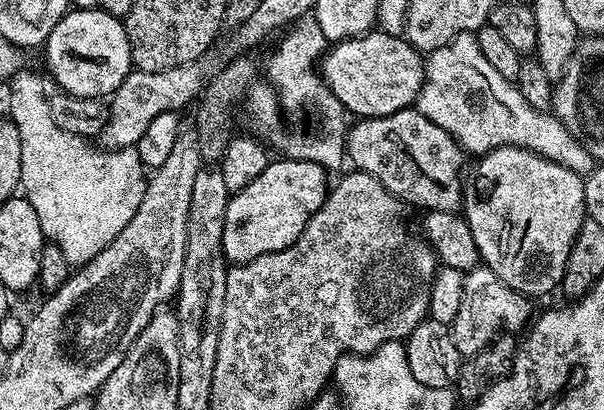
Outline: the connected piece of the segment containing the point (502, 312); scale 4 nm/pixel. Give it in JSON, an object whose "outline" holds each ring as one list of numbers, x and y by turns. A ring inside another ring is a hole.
{"outline":[[479,266,469,269,462,281,460,310,456,310,456,318,448,325,452,342,456,342,459,357,475,356,480,350,487,348,498,333,521,333,532,320,530,304,531,297,512,290,512,286,496,278,496,274,492,274,490,268]]}

